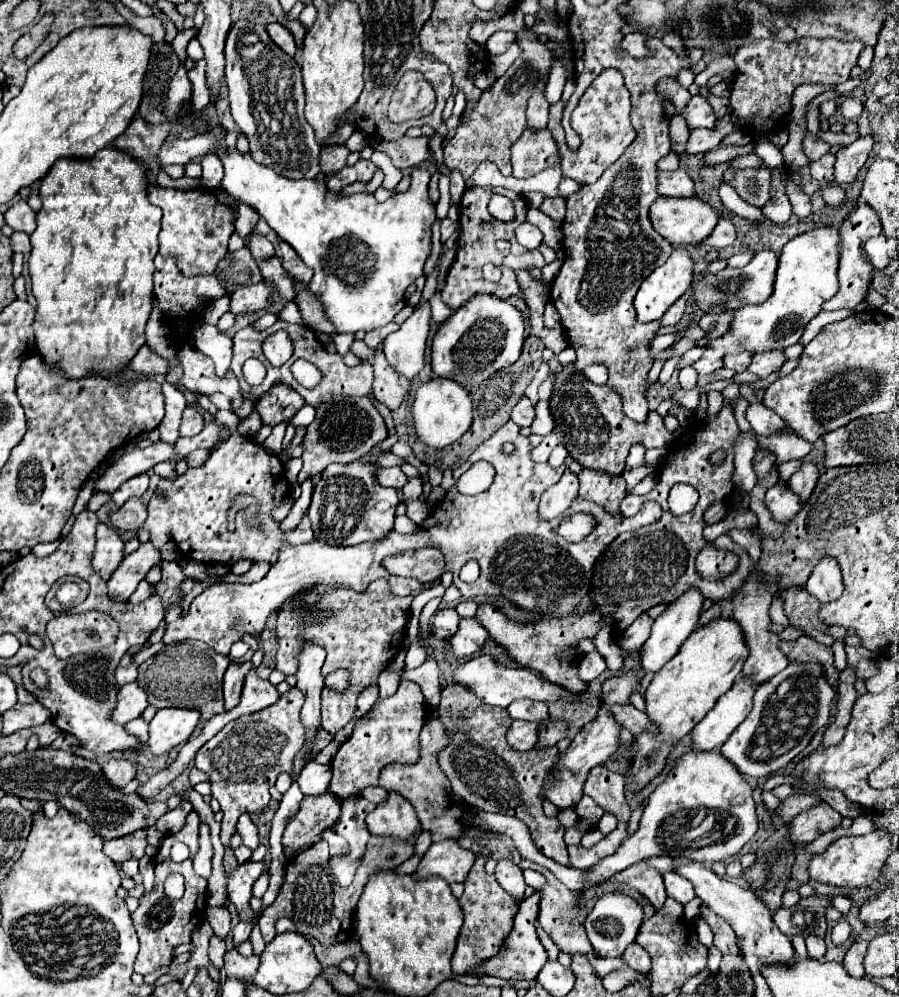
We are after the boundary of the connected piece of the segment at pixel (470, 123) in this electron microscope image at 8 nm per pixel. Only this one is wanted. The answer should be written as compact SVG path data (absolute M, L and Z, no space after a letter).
M522 28L520 32L516 32L516 44L522 52L514 60L510 70L506 70L490 88L486 88L480 94L476 108L472 108L468 116L462 114L464 120L460 120L454 138L450 138L448 144L444 144L446 166L458 168L464 180L468 180L482 162L494 162L504 176L512 176L510 146L514 144L514 138L520 138L526 130L526 109L530 90L534 88L536 76L548 74L552 68L552 54L544 44L538 42L530 28Z

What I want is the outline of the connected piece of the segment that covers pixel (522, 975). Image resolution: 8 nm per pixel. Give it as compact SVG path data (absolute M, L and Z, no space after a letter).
M534 892L530 898L526 898L516 914L514 920L514 928L508 934L502 950L490 958L488 962L482 962L482 966L476 968L476 972L484 972L490 976L498 976L498 978L506 978L506 980L534 980L538 976L538 972L544 968L548 956L544 946L538 940L536 934L536 918L538 918L538 892Z

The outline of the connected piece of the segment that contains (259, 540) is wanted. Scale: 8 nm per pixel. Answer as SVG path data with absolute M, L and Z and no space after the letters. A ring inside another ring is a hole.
M218 410L214 418L230 428L230 438L210 450L210 456L204 466L188 468L174 482L162 478L156 494L148 502L148 520L142 524L142 530L150 532L150 540L154 542L154 546L162 548L164 542L172 538L176 548L190 560L204 564L220 562L230 566L230 562L242 558L250 558L254 562L264 560L274 564L278 560L280 544L312 542L314 534L306 516L302 518L302 524L296 530L284 534L284 538L278 538L274 532L278 522L270 518L270 510L278 506L288 492L282 462L260 444L250 442L252 438L246 438L236 432L236 426L240 422L236 414L228 410ZM158 494L164 494L166 500L160 500ZM240 494L258 498L258 504L254 508L258 508L258 516L262 516L262 530L238 530L232 534L232 538L228 538L228 510Z

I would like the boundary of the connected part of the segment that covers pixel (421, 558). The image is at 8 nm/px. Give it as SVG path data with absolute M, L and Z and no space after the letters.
M432 548L408 550L382 560L388 574L394 576L414 576L418 582L430 582L444 574L444 554Z

